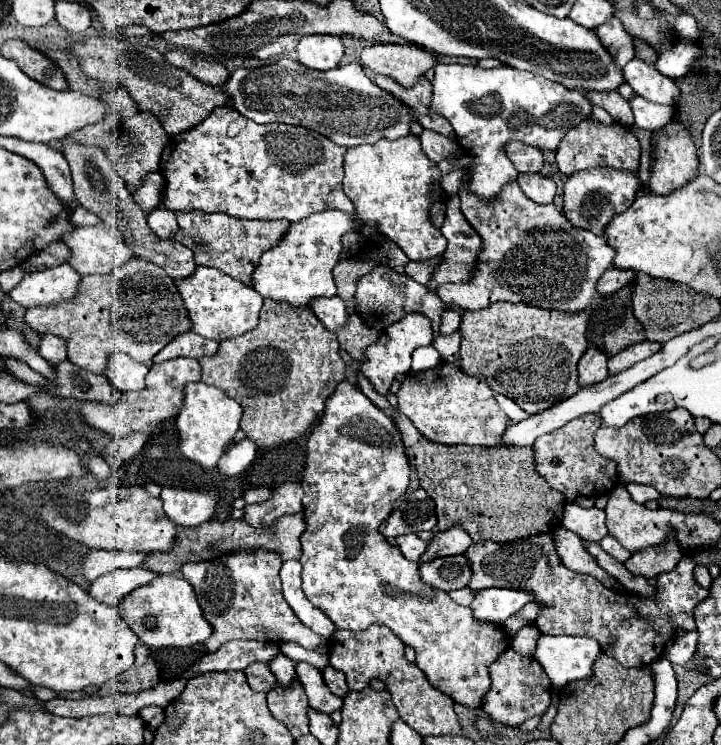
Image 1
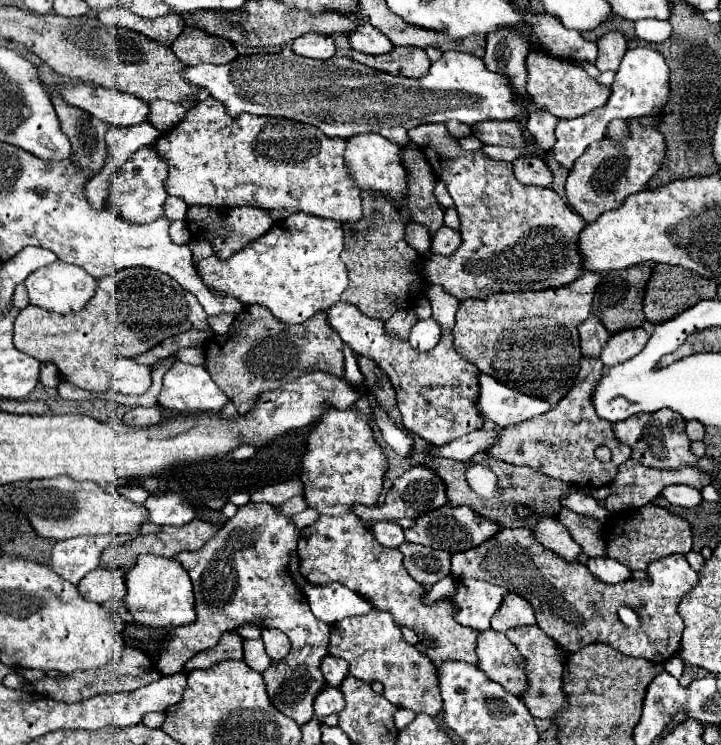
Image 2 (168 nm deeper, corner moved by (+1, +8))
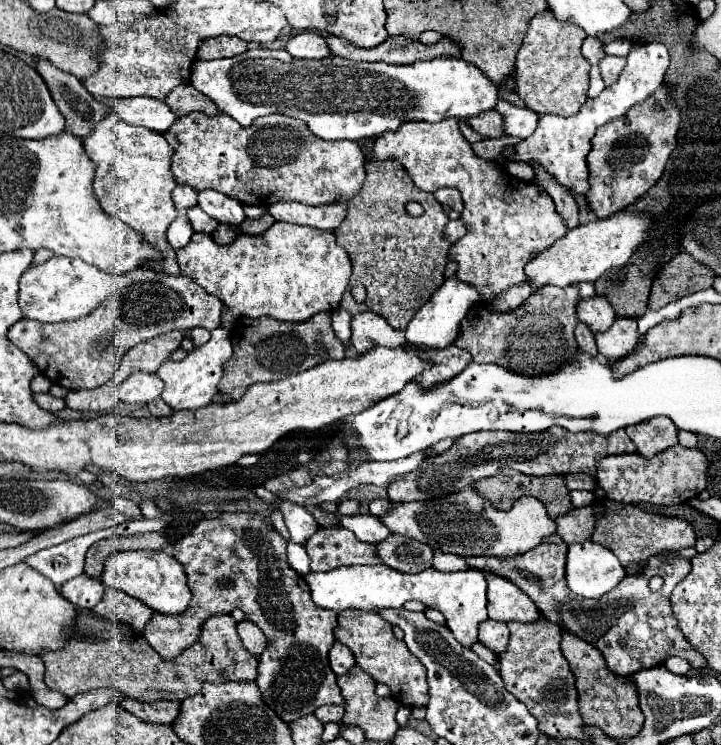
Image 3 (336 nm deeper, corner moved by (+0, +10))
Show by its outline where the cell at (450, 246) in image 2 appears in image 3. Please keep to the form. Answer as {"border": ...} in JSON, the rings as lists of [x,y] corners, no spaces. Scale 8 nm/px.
{"border":[[[450,220],[448,224],[446,224],[446,238],[448,238],[448,242],[458,242],[462,236],[466,234],[466,226],[462,224],[462,220]]]}

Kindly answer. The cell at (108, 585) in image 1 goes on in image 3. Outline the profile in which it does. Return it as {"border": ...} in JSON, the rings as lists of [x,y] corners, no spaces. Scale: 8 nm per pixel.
{"border":[[[80,574],[80,578],[72,578],[60,588],[60,594],[80,608],[94,608],[104,592],[106,588],[102,586],[102,580],[90,578],[88,574]]]}

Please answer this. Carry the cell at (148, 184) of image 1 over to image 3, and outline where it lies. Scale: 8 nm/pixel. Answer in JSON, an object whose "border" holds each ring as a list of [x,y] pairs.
{"border":[[[108,106],[106,118],[96,124],[94,132],[84,140],[84,150],[92,162],[96,162],[94,176],[94,194],[100,206],[114,218],[126,222],[134,230],[142,232],[146,240],[164,254],[164,262],[154,264],[154,270],[166,274],[178,274],[176,254],[166,240],[166,228],[178,216],[172,204],[172,190],[178,186],[170,172],[170,160],[174,150],[164,140],[162,134],[142,128],[130,126],[118,118],[112,106]]]}

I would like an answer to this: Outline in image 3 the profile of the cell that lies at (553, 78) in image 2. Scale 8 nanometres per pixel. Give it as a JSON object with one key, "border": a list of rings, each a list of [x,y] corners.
{"border":[[[550,10],[536,14],[530,20],[524,42],[516,54],[516,94],[526,102],[526,106],[538,114],[558,114],[574,116],[586,102],[588,92],[588,72],[590,64],[580,54],[580,46],[586,32],[578,26],[558,22]]]}

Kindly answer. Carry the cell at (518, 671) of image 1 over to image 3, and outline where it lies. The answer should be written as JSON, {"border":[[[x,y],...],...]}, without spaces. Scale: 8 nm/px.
{"border":[[[496,620],[482,622],[480,624],[478,642],[484,644],[486,648],[490,648],[494,652],[494,656],[498,658],[498,654],[502,654],[502,650],[506,650],[506,642],[508,642],[506,624],[504,622],[496,622]]]}

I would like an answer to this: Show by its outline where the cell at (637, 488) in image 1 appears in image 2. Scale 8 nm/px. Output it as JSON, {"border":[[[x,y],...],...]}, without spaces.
{"border":[[[669,486],[665,488],[663,496],[675,504],[675,506],[683,506],[683,508],[695,508],[701,504],[701,492],[695,490],[695,488],[689,488],[689,486]]]}

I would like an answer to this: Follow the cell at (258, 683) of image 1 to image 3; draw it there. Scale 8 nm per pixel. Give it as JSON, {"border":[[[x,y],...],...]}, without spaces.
{"border":[[[250,620],[238,622],[238,636],[240,636],[244,648],[246,648],[252,656],[260,656],[260,654],[266,650],[266,646],[268,646],[266,636],[262,634],[262,630],[260,630],[254,622],[250,622]]]}

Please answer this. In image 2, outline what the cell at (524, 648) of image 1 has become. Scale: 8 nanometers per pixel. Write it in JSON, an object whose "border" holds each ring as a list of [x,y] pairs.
{"border":[[[537,624],[511,628],[505,632],[505,636],[515,644],[515,648],[525,660],[525,676],[527,676],[529,688],[521,694],[521,700],[525,702],[533,718],[549,718],[553,722],[555,716],[567,704],[567,696],[563,692],[563,658],[557,642],[549,640],[549,636],[545,636],[545,632],[537,628]]]}

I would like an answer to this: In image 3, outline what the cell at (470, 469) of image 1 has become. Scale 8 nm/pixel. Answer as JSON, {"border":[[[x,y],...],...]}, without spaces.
{"border":[[[502,468],[496,476],[482,478],[478,482],[474,482],[472,488],[482,498],[486,498],[494,508],[498,508],[498,510],[510,510],[510,506],[514,504],[514,500],[520,498],[520,496],[534,496],[534,498],[538,498],[546,506],[550,518],[558,518],[560,514],[566,514],[568,510],[572,510],[570,496],[568,496],[570,490],[566,488],[566,480],[562,476],[558,476],[558,474],[550,474],[550,476],[528,476],[528,474],[516,472],[512,468]]]}

